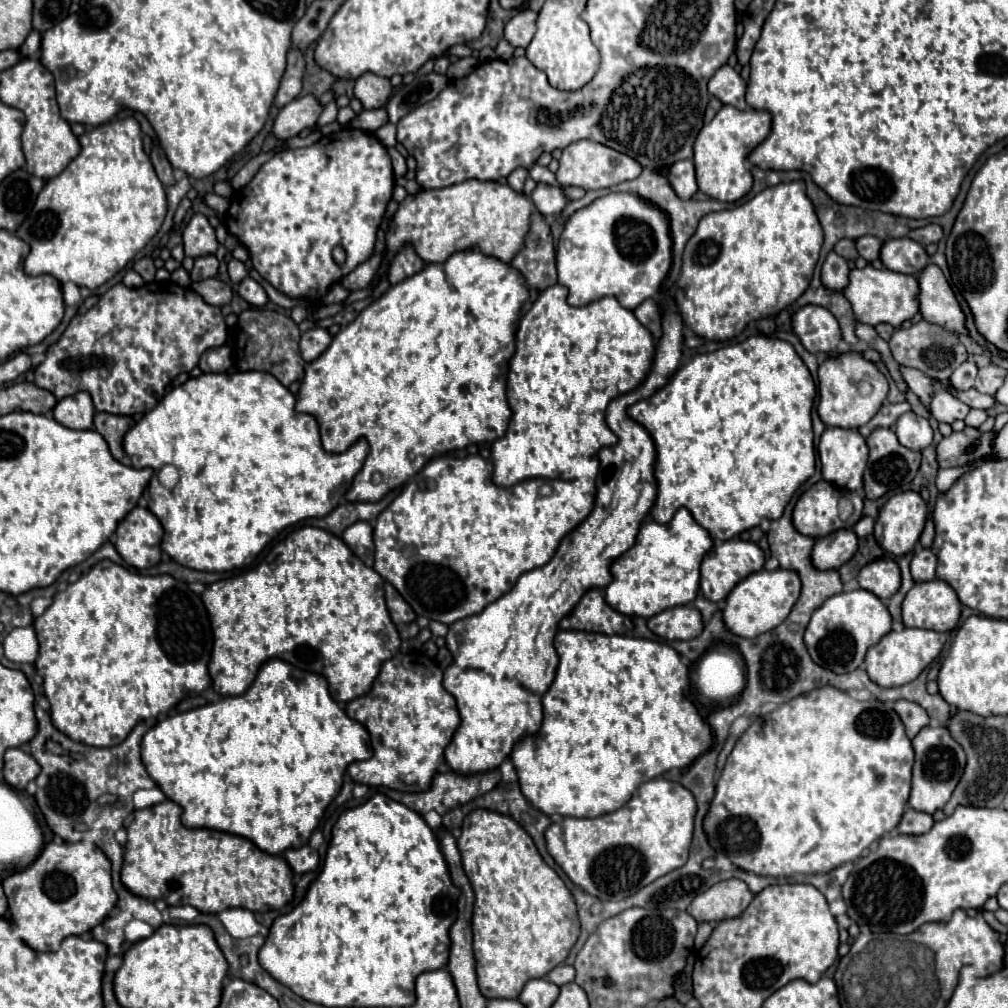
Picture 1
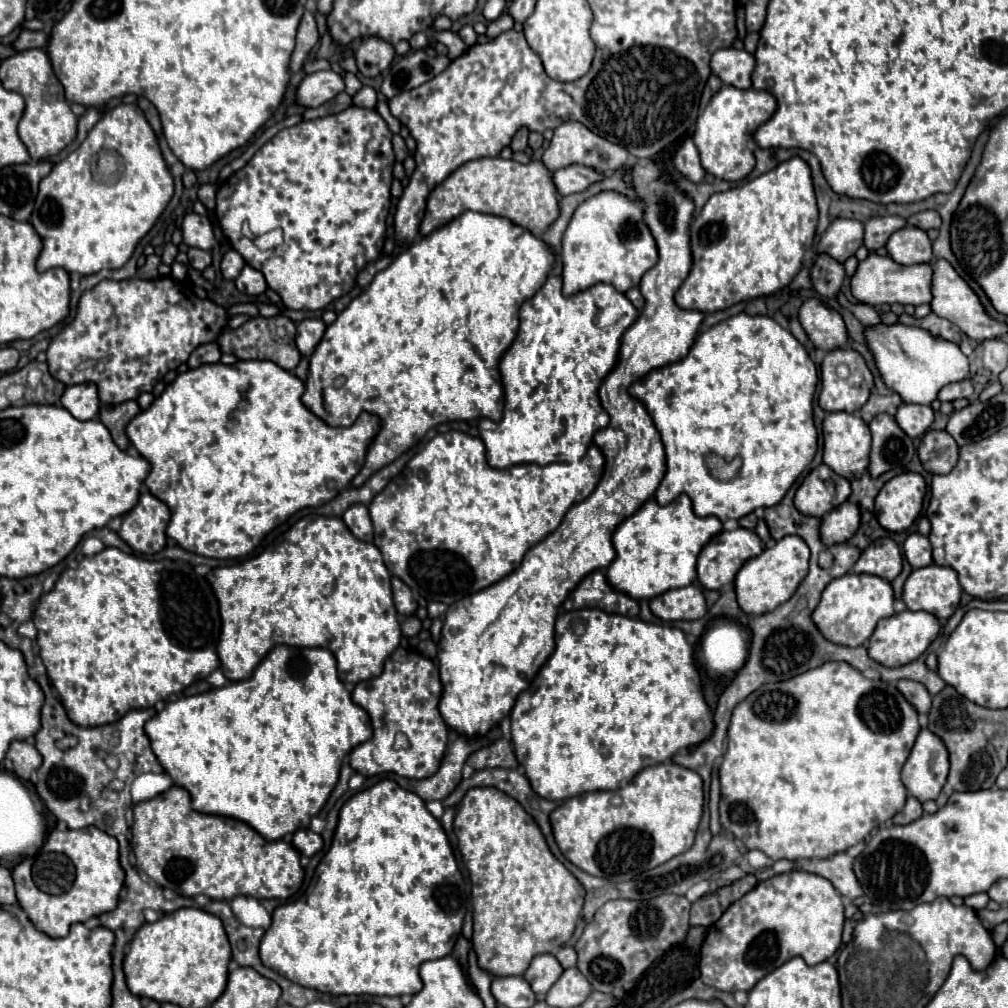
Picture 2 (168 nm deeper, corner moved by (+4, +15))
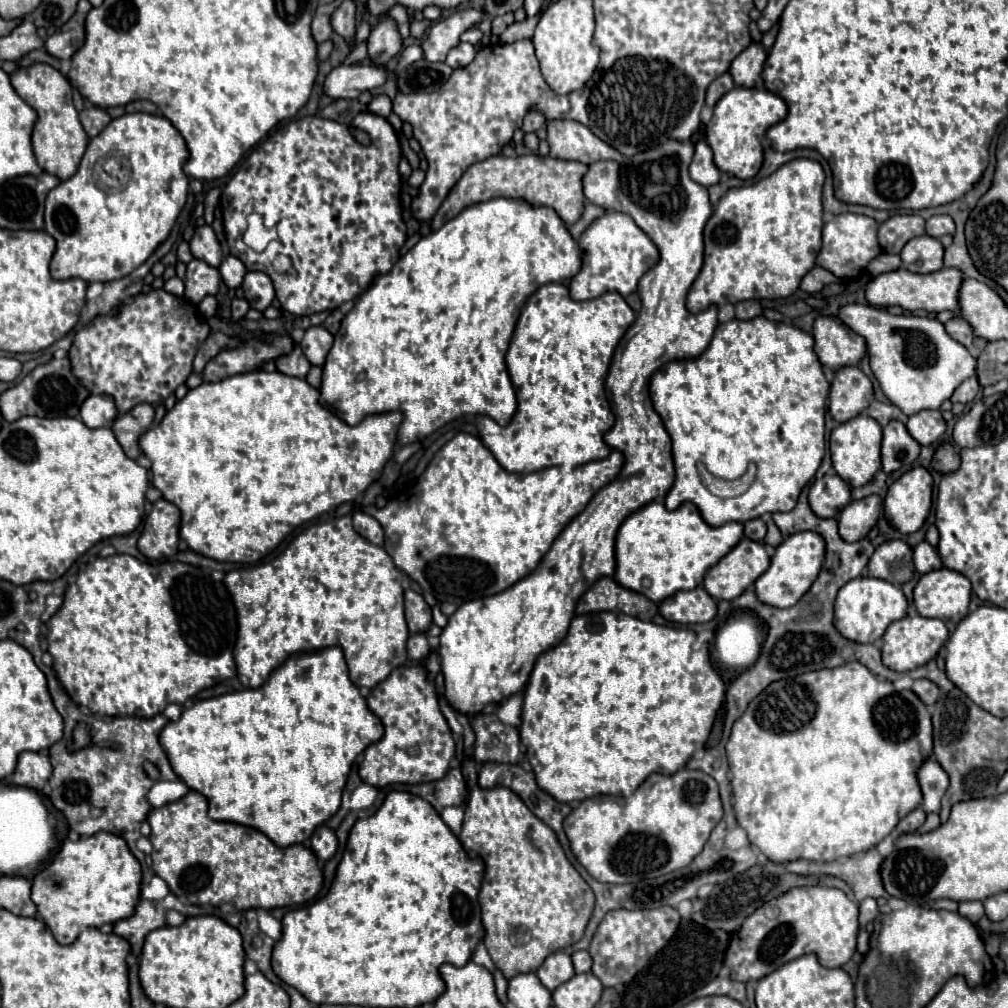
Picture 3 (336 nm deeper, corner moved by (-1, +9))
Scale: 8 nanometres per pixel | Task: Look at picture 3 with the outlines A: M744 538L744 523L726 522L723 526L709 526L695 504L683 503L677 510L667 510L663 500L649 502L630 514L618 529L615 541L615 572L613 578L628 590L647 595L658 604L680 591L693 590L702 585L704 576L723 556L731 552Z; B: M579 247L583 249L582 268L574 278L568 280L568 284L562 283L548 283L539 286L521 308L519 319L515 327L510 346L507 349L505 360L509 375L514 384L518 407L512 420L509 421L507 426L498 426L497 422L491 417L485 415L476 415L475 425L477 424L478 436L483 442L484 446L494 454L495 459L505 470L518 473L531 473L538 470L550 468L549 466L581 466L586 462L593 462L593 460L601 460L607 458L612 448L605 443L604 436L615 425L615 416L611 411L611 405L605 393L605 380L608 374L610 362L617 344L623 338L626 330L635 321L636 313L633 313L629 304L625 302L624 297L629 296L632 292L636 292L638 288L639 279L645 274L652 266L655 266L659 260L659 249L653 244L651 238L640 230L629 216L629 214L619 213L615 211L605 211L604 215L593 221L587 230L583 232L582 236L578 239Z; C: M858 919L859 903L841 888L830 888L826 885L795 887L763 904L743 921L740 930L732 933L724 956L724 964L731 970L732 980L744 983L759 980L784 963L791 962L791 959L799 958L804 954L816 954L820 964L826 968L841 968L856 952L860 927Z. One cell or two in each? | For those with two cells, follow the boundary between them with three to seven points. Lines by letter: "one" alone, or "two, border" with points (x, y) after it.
A: one
B: two, border (567, 284), (569, 294), (576, 300), (591, 299), (605, 291), (616, 291), (623, 297)
C: one

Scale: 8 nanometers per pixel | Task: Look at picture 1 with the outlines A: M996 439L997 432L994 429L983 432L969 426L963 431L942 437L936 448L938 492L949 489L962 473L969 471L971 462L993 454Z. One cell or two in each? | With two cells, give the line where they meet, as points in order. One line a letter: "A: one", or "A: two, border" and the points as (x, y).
A: two, border (970, 462), (968, 461), (961, 466), (939, 468)

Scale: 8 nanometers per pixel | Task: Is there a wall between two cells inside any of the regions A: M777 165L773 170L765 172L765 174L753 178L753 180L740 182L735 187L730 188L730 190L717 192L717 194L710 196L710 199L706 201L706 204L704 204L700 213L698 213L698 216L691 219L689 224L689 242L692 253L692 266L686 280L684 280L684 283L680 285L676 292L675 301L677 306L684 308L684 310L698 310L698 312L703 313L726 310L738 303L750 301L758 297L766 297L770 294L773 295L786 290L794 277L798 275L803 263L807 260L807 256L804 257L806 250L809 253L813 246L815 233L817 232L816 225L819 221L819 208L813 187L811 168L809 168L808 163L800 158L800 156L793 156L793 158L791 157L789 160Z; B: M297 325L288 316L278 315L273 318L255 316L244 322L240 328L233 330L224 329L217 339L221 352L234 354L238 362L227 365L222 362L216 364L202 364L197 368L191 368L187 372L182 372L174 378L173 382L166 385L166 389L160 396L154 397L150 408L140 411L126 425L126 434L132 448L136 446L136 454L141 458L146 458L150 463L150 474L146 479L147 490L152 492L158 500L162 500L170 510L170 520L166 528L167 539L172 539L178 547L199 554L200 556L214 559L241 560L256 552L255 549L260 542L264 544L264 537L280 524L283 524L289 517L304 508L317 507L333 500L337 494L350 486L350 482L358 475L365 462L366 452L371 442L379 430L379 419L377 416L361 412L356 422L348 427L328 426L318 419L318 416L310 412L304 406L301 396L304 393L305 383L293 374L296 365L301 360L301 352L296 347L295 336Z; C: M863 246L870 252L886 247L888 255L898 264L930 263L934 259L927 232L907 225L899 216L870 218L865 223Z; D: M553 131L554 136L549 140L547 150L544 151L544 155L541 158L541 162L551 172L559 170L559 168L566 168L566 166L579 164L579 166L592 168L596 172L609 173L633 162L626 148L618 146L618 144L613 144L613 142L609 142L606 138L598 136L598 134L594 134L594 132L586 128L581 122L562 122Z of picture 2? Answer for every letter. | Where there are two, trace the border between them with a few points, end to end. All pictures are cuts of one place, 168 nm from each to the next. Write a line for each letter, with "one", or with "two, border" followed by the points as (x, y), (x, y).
A: one
B: two, border (239, 360), (270, 359), (280, 367), (292, 372)
C: two, border (907, 225), (896, 229), (889, 236), (885, 245)
D: one

